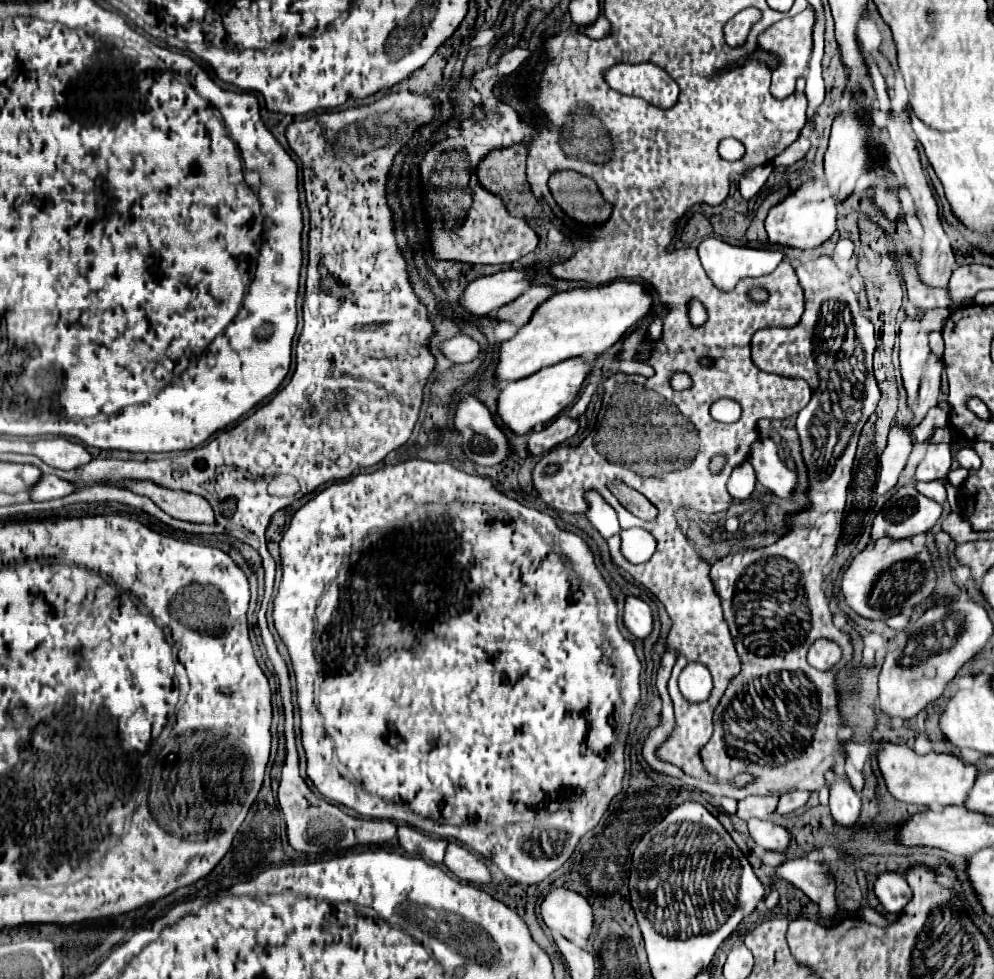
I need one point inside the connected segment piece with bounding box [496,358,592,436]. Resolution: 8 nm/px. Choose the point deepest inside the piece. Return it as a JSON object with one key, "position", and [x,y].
{"position":[539,398]}

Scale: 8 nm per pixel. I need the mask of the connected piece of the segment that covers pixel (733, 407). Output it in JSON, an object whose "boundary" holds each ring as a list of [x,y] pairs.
{"boundary":[[[720,399],[710,407],[712,417],[725,423],[736,422],[741,416],[741,406],[731,399]]]}

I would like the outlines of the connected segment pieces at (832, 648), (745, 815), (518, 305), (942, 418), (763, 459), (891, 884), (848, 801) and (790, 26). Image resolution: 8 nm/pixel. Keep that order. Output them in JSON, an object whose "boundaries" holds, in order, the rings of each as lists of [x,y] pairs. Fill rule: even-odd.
{"boundaries":[[[[816,640],[812,644],[812,650],[808,652],[808,662],[818,670],[828,670],[830,666],[834,666],[840,660],[840,656],[842,656],[842,652],[834,642]]],[[[748,796],[738,802],[736,816],[742,820],[748,820],[752,816],[754,818],[768,818],[774,812],[776,802],[778,802],[778,796]]],[[[546,286],[528,288],[522,296],[518,296],[516,300],[512,300],[512,304],[502,306],[496,312],[496,320],[498,322],[510,322],[512,326],[526,324],[530,320],[532,312],[536,310],[536,306],[540,302],[544,302],[546,298],[550,298],[552,294],[554,294],[554,288],[546,288]]],[[[930,408],[928,414],[924,416],[924,420],[916,426],[916,440],[924,442],[936,428],[948,428],[950,424],[950,412],[942,410],[942,408]]],[[[764,438],[754,442],[748,460],[756,472],[756,480],[762,486],[772,490],[776,496],[782,496],[782,498],[790,496],[790,492],[796,486],[796,472],[784,466],[784,462],[778,456],[776,444],[772,440]]],[[[884,872],[874,880],[874,894],[888,914],[900,914],[910,900],[910,886],[898,872]]],[[[836,780],[830,786],[830,810],[838,824],[850,826],[860,814],[860,796],[846,780]]],[[[812,8],[796,14],[794,18],[784,18],[776,24],[772,24],[768,30],[764,30],[758,36],[758,44],[764,50],[776,52],[782,60],[782,64],[772,72],[770,92],[774,98],[784,100],[790,94],[794,93],[794,82],[798,76],[804,76],[806,68],[808,68],[808,58],[812,52],[812,26],[814,26],[814,12]]]]}

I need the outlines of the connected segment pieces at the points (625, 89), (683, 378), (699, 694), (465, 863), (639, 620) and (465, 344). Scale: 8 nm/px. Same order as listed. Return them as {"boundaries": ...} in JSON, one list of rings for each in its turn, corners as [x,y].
{"boundaries":[[[[614,64],[604,72],[604,80],[620,94],[644,98],[656,108],[672,108],[679,96],[679,87],[668,74],[654,64]]],[[[676,372],[672,375],[671,386],[676,391],[683,391],[690,388],[692,380],[690,376],[684,372]]],[[[690,662],[682,672],[680,672],[680,690],[682,694],[692,700],[700,702],[708,698],[708,692],[712,690],[712,676],[708,674],[708,668],[700,662]]],[[[448,842],[448,846],[446,846],[444,866],[460,880],[466,880],[472,884],[488,884],[492,880],[484,862],[480,862],[476,858],[476,854],[472,854],[470,850],[466,850],[454,842]]],[[[626,596],[624,600],[624,614],[622,614],[624,626],[636,636],[636,638],[646,638],[652,630],[652,612],[650,606],[636,598],[636,596]]],[[[454,336],[440,344],[440,352],[452,362],[472,362],[478,354],[478,342],[468,336]]]]}

